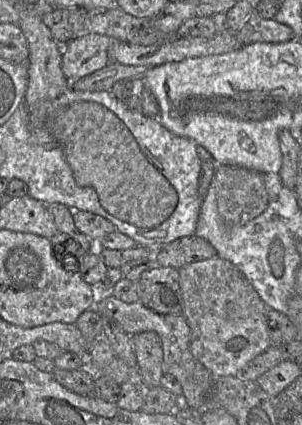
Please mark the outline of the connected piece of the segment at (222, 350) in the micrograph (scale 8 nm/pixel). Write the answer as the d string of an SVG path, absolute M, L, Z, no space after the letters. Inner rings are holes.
M220 257L192 262L178 270L183 315L190 327L190 350L193 356L215 379L236 376L271 345L267 332L269 308L243 274Z

